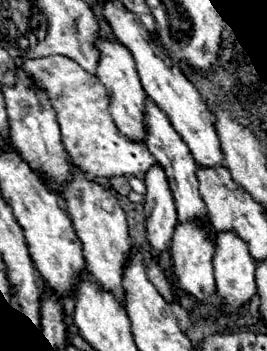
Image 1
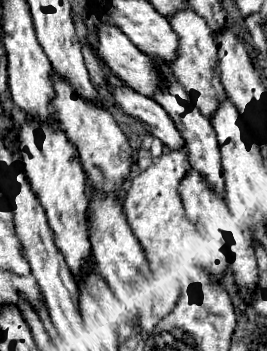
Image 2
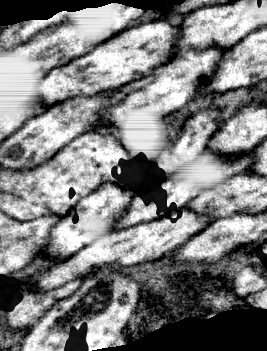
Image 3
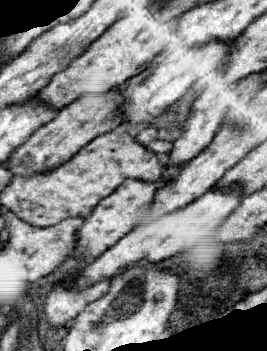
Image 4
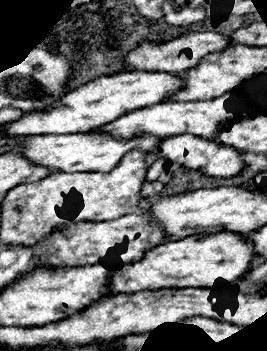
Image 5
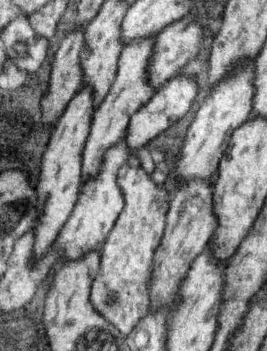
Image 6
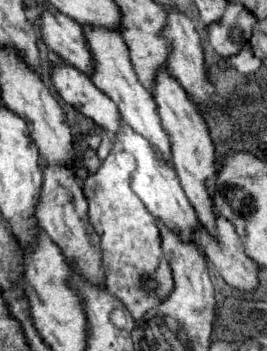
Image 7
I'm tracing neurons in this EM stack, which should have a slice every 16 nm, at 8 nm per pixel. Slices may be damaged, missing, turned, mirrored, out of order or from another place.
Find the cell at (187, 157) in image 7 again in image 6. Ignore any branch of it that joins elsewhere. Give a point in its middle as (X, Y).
(62, 168)

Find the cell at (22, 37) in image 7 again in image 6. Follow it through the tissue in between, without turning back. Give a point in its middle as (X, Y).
(247, 23)

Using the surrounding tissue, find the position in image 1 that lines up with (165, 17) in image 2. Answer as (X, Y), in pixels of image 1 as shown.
(255, 269)

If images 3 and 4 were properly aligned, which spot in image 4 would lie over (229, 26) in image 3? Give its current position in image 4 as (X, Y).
(227, 20)

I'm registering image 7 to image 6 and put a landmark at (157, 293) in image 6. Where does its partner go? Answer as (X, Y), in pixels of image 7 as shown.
(98, 273)

